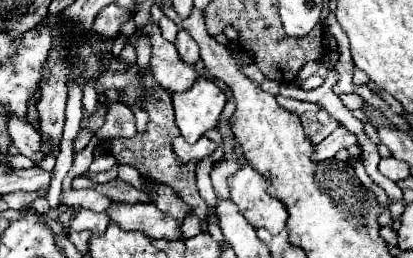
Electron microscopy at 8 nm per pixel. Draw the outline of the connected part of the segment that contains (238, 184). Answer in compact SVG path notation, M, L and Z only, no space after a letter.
M246 163L228 179L228 187L232 201L238 205L242 215L246 215L250 225L256 229L266 227L272 235L286 227L286 205L278 197L268 195L266 189L270 187L270 179L266 175L254 171L254 167Z

